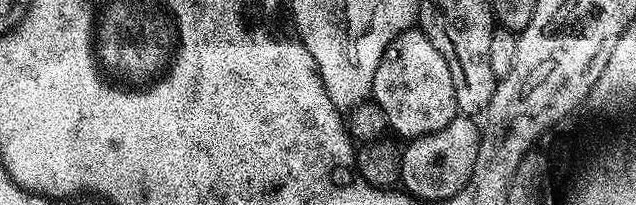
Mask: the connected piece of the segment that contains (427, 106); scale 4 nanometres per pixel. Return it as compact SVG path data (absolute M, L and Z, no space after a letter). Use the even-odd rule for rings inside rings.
M417 27L399 34L384 50L384 58L380 58L380 66L376 66L372 100L384 112L389 131L399 132L405 138L444 130L444 126L459 115L448 62L444 62L444 54L440 54L440 50L436 50L436 46L432 46L429 38Z

